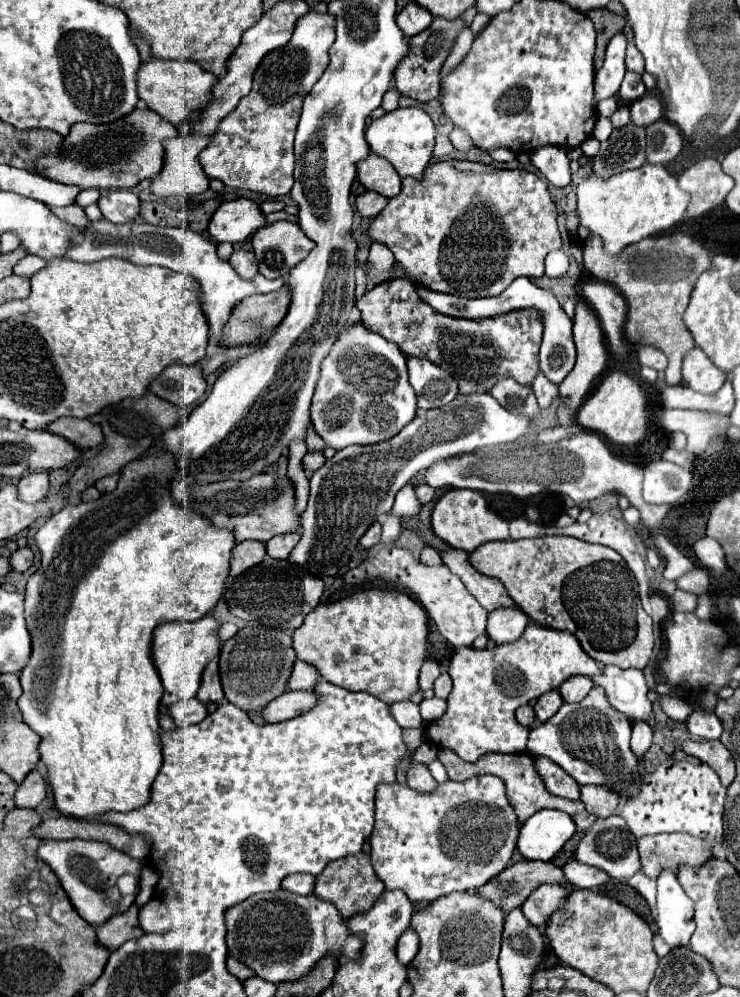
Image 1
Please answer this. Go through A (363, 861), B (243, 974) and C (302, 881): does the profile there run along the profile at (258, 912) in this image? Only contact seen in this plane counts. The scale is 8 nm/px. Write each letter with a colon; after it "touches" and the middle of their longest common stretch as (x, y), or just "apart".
A: touches (332, 903)
B: touches (243, 963)
C: touches (296, 893)

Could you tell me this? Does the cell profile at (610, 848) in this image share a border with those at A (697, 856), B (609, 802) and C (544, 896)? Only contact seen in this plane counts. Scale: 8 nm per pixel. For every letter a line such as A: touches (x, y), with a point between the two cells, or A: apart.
A: touches (638, 854)
B: touches (607, 817)
C: apart

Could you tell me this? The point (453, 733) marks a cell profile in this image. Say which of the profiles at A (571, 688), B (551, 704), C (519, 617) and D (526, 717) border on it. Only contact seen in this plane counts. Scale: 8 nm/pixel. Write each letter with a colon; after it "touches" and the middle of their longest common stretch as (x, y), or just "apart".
A: touches (572, 676)
B: touches (544, 693)
C: touches (515, 639)
D: touches (516, 716)

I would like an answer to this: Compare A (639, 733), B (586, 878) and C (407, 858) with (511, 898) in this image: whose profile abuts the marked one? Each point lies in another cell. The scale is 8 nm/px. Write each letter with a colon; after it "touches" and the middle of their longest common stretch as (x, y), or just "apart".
A: apart
B: touches (564, 874)
C: touches (494, 877)

